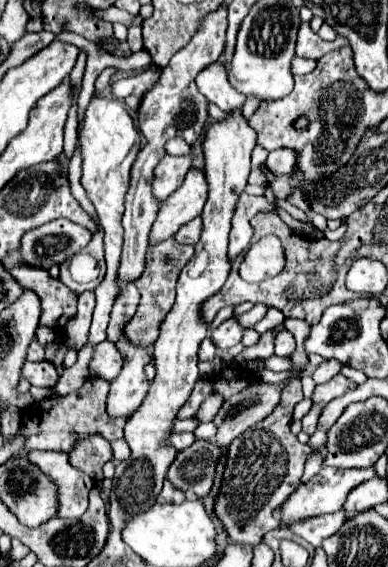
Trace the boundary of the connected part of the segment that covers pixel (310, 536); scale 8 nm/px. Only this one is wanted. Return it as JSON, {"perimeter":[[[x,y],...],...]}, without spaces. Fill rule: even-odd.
{"perimeter":[[[334,512],[334,514],[322,514],[322,516],[312,516],[312,518],[304,518],[298,520],[298,524],[290,524],[288,528],[302,536],[306,542],[310,542],[314,548],[318,548],[322,544],[324,538],[332,536],[334,532],[338,532],[338,528],[346,522],[344,512]]]}

